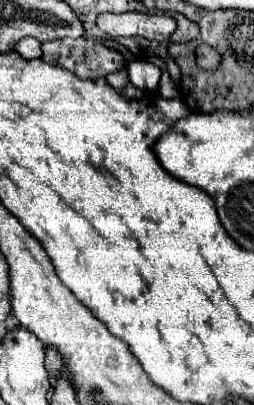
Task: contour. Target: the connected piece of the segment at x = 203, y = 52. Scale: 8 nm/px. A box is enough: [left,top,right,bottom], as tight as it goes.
[195,44,221,70]

